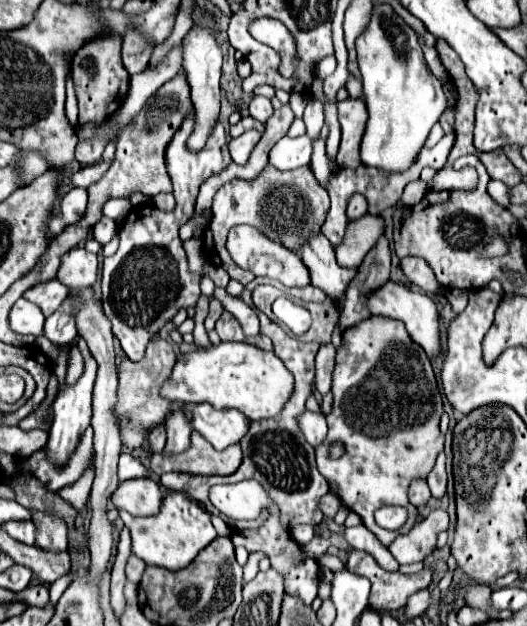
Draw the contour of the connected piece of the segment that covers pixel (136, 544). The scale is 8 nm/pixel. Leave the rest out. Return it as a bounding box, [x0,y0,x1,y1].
[119,493,217,571]

